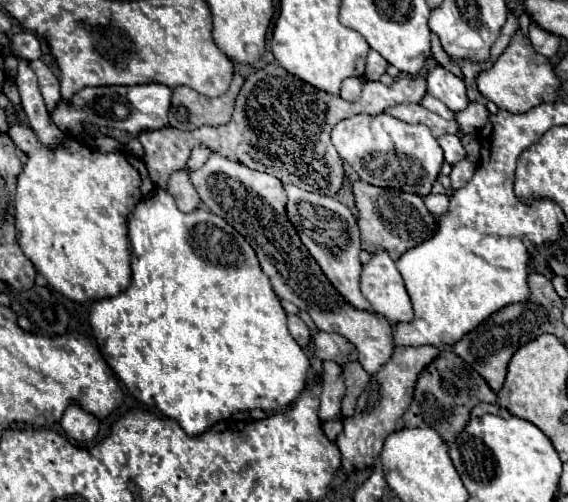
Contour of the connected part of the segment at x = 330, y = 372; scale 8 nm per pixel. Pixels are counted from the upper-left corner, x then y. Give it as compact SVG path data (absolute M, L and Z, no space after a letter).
M336 362L322 364L322 394L320 394L320 412L322 422L340 420L340 402L344 396L344 376L342 368Z

